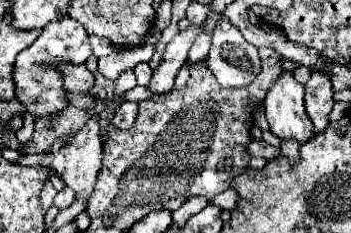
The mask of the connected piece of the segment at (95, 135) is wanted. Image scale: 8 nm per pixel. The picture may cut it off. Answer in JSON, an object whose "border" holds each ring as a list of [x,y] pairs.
{"border":[[[97,118],[87,120],[87,124],[71,138],[71,144],[61,148],[57,154],[47,154],[47,156],[23,156],[21,162],[25,166],[47,166],[51,164],[57,174],[61,176],[61,180],[65,182],[65,186],[73,188],[75,200],[89,200],[97,182],[97,176],[101,172],[101,164],[103,164],[103,144],[101,144],[101,136],[99,136],[99,124]]]}

